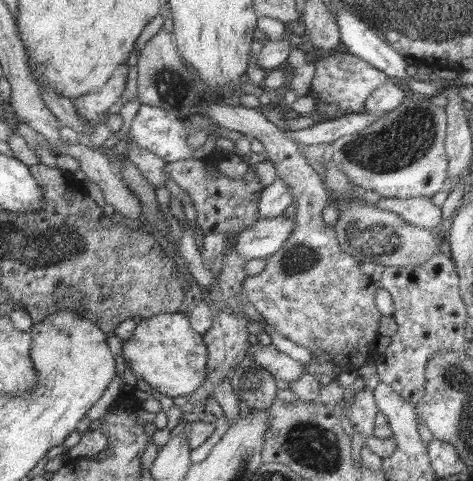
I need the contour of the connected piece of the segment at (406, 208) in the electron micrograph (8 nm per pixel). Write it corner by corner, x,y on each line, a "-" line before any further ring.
380,198
376,204
380,209
399,215
406,223
435,231
441,223
441,209
431,202
431,198
410,199

